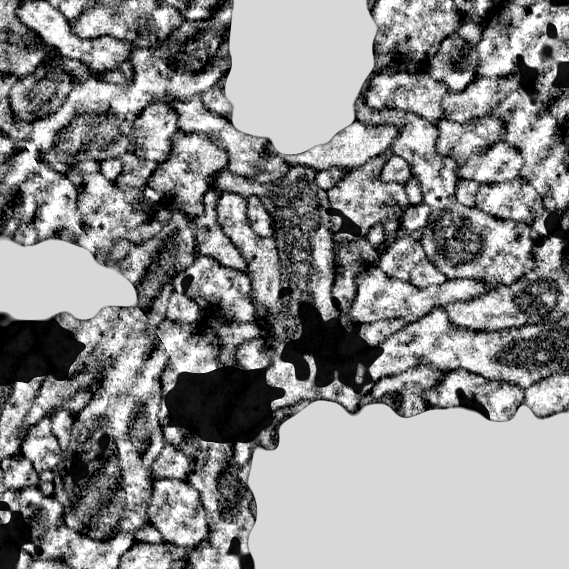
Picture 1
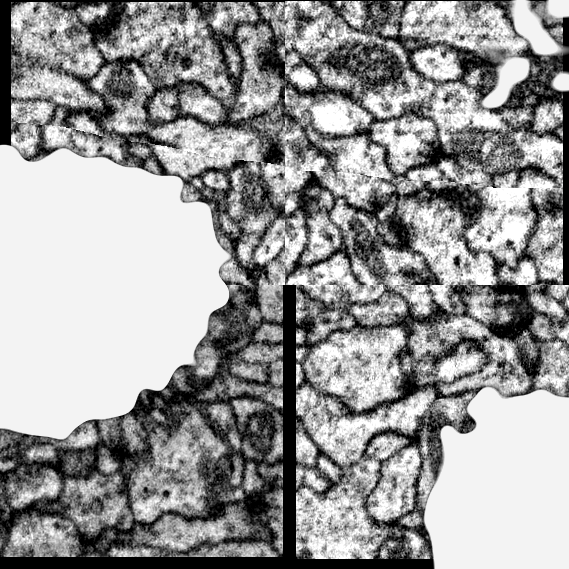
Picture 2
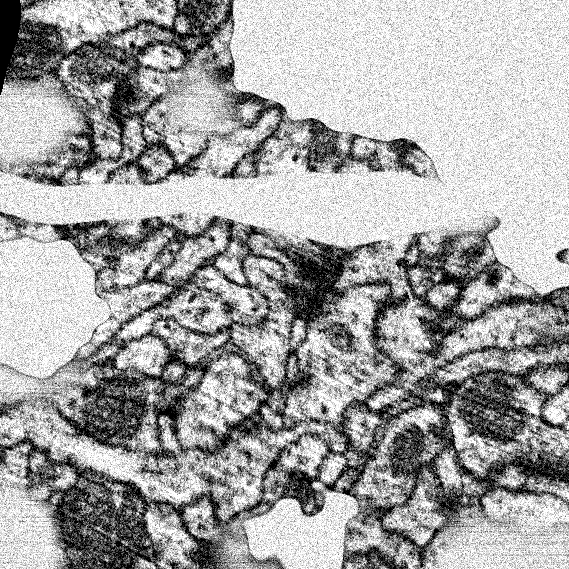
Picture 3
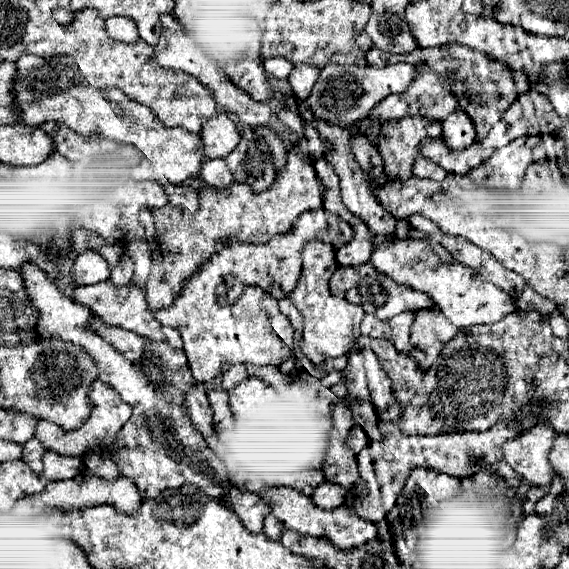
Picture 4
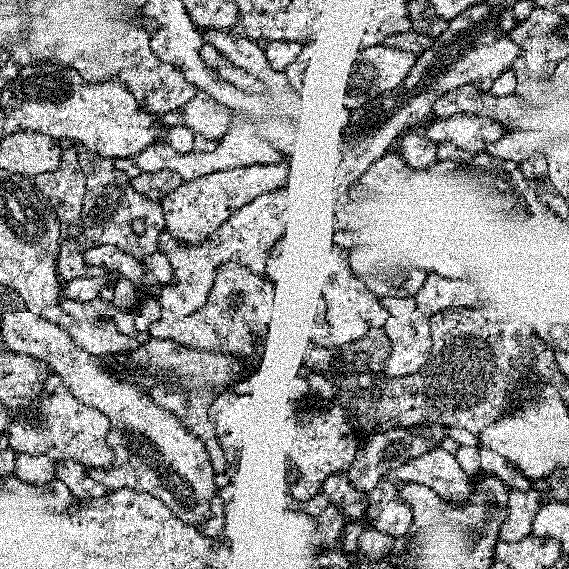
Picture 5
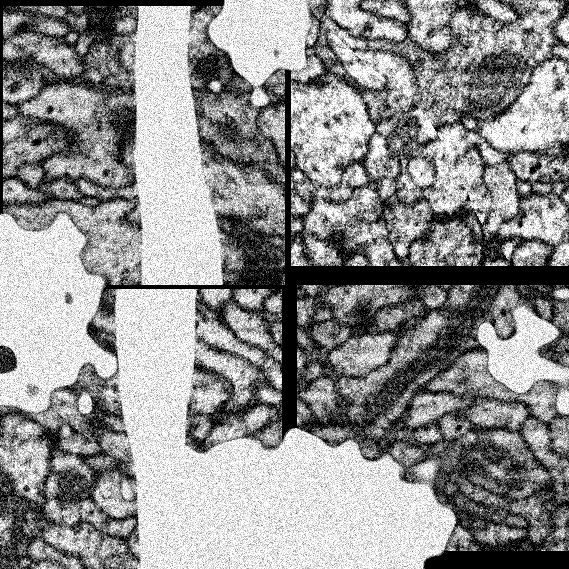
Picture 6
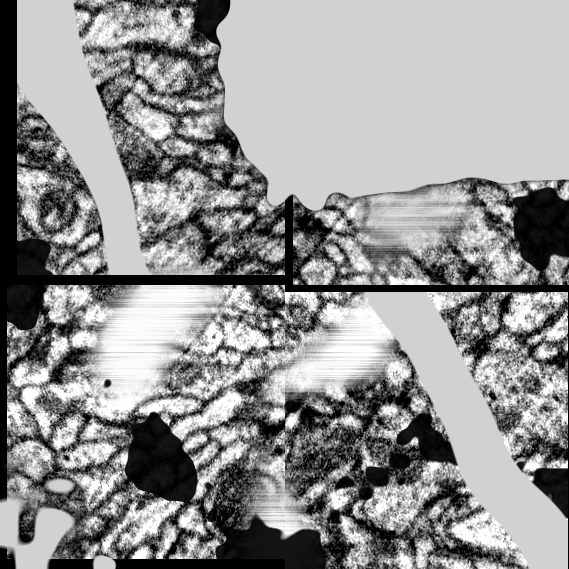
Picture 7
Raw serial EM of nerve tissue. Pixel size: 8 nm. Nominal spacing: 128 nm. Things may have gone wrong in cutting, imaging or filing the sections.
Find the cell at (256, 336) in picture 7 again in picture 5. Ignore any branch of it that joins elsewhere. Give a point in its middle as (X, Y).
(474, 51)

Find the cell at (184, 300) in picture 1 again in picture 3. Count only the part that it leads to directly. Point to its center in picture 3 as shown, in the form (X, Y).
(190, 348)

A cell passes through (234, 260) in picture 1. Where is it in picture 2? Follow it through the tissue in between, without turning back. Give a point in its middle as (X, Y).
(325, 239)

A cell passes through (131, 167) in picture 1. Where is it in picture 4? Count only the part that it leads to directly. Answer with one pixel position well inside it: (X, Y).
(423, 168)

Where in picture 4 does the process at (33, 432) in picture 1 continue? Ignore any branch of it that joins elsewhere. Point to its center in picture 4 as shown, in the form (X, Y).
(527, 455)

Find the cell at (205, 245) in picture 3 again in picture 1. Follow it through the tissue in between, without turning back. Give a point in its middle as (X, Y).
(104, 483)

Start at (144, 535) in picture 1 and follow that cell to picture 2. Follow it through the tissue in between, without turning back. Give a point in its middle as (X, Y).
(415, 520)

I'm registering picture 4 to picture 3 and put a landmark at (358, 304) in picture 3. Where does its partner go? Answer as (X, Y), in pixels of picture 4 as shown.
(201, 240)

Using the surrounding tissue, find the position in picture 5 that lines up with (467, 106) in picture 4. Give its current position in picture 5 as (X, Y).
(498, 93)

